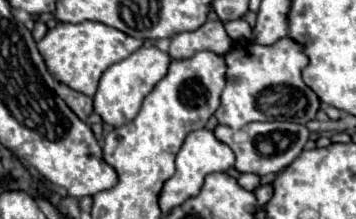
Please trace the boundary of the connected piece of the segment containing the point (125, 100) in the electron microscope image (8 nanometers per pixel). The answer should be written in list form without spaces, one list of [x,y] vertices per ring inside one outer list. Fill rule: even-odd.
[[[145,44],[139,50],[135,50],[129,58],[113,64],[111,68],[107,68],[101,76],[97,94],[93,98],[95,102],[95,112],[103,118],[103,122],[111,124],[111,126],[123,126],[127,122],[131,122],[139,108],[143,98],[155,88],[155,84],[167,74],[167,68],[171,64],[171,56],[169,52],[159,50],[153,44]]]

